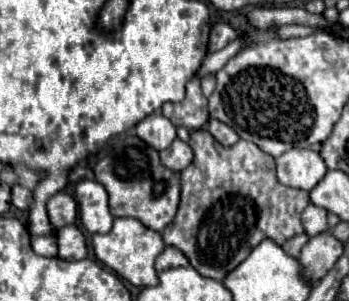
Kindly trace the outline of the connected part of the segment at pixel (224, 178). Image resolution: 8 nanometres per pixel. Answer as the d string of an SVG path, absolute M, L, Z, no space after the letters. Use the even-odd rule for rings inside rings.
M207 130L191 132L189 146L193 148L193 162L181 172L181 202L175 220L161 232L163 242L169 246L179 248L189 264L207 278L223 282L225 276L235 270L249 252L265 238L277 242L279 246L285 244L289 238L303 234L301 226L301 212L309 204L309 192L289 188L279 184L275 176L275 160L273 156L265 154L251 142L239 140L235 146L223 148Z

